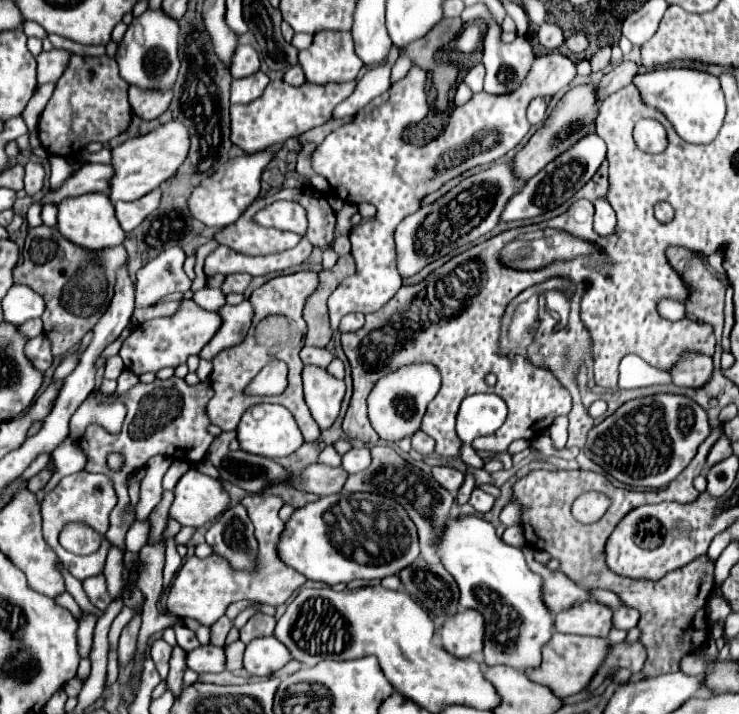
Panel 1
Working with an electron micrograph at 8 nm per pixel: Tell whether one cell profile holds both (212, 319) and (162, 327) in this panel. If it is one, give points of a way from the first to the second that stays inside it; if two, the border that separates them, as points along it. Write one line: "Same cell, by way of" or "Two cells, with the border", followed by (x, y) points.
Same cell, by way of (178, 324)

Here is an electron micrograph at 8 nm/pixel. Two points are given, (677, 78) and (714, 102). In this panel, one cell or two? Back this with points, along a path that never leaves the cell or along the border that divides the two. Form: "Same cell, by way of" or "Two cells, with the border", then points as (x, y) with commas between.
Same cell, by way of (696, 91)

